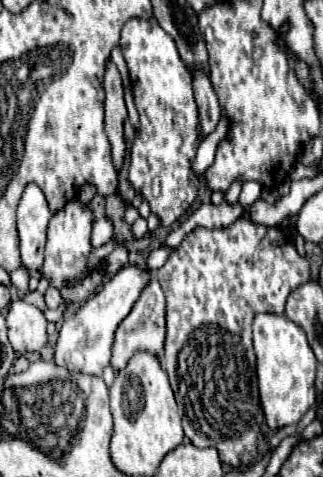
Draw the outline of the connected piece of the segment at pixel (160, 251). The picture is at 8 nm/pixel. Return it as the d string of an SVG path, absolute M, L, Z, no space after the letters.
M163 246L157 248L157 250L153 250L153 252L149 252L149 258L147 258L143 270L147 270L147 272L159 270L159 268L165 264L165 260L167 260L169 254L171 254L171 250L169 250L169 248L163 248Z

